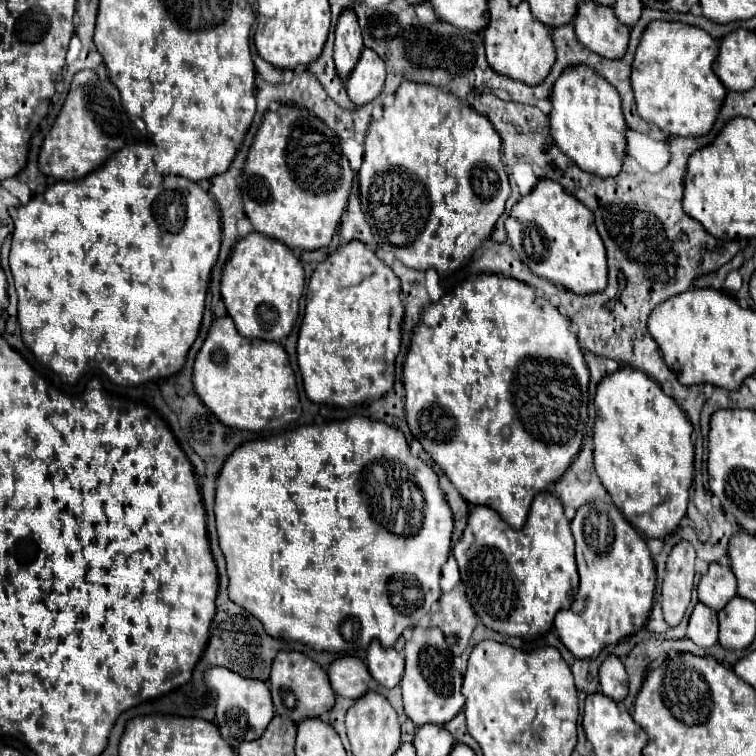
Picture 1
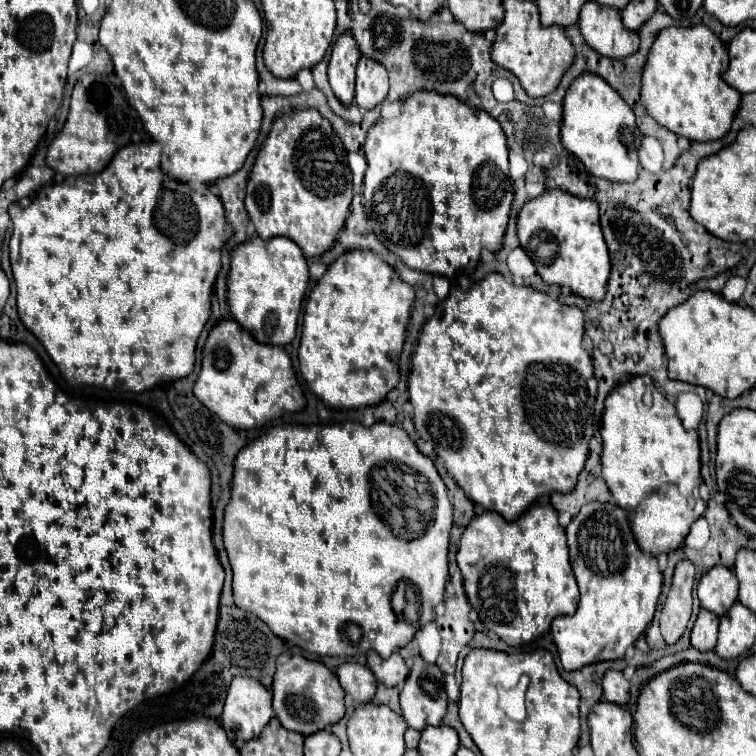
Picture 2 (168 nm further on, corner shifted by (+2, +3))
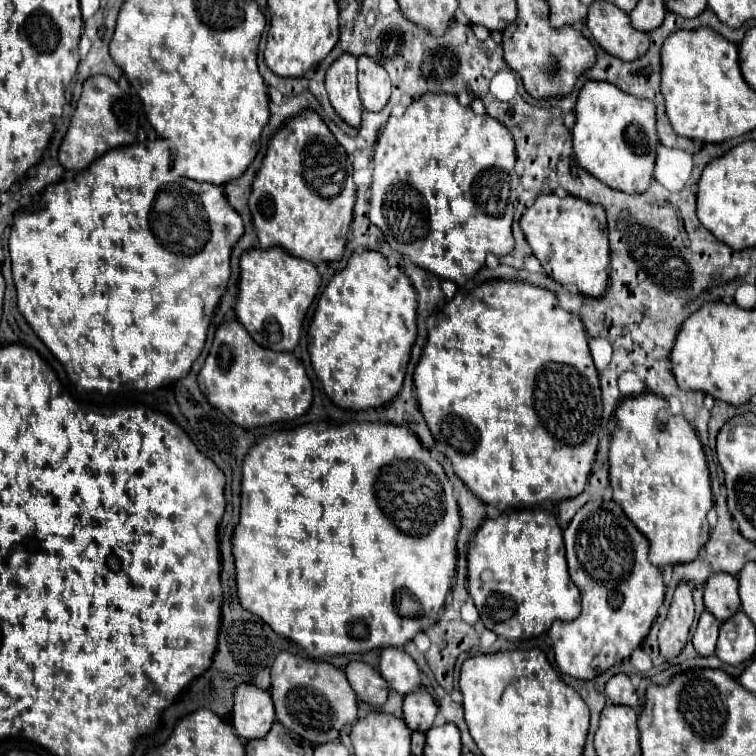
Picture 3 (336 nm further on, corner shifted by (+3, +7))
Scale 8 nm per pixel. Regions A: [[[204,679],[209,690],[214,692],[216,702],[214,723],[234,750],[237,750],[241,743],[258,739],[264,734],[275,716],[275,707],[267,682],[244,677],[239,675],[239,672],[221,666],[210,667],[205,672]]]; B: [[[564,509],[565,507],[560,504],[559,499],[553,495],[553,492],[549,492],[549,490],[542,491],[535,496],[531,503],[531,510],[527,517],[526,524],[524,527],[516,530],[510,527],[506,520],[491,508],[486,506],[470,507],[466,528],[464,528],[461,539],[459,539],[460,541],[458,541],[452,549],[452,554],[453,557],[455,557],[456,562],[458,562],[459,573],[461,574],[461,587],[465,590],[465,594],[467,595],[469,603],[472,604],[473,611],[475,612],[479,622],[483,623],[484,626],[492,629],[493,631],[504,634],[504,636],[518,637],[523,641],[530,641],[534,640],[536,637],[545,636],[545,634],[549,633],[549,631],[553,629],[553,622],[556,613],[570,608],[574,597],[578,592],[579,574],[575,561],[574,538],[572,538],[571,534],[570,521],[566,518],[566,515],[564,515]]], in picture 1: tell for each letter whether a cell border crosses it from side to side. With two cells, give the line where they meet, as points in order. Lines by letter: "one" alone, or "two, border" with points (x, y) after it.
A: one
B: one

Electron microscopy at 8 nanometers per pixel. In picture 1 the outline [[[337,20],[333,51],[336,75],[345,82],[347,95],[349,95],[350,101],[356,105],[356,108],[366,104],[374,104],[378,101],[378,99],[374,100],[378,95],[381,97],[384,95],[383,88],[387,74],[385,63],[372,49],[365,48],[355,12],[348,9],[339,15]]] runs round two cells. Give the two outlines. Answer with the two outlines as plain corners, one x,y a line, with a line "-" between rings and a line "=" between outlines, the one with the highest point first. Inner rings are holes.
348,9
339,15
337,20
333,58
336,64
336,75
345,82
357,61
360,60
365,45
355,12
=
364,48
360,60
355,64
352,73
345,81
345,88
350,101
356,108
374,104
378,95
384,95
383,88
387,68
383,59
372,49

